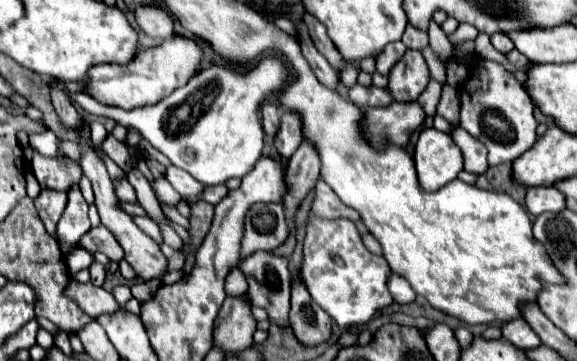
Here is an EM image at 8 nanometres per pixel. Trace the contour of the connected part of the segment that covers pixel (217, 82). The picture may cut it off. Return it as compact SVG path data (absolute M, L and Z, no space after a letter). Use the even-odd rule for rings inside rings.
M264 55L252 69L244 69L244 71L236 69L232 65L224 65L224 63L212 65L208 69L200 71L198 75L194 75L184 87L176 89L172 95L164 97L156 105L148 105L142 109L124 111L124 109L116 109L116 107L106 107L98 101L92 101L92 97L88 97L86 93L72 93L70 101L78 103L88 113L112 117L114 121L118 121L124 127L138 129L142 133L142 137L154 149L164 153L174 167L188 171L192 177L196 177L196 181L200 181L202 185L208 187L208 185L222 185L232 177L242 179L246 173L250 173L254 169L256 161L262 155L262 147L264 147L264 129L260 123L260 107L270 93L276 93L284 87L288 75L290 75L290 71L282 57Z

